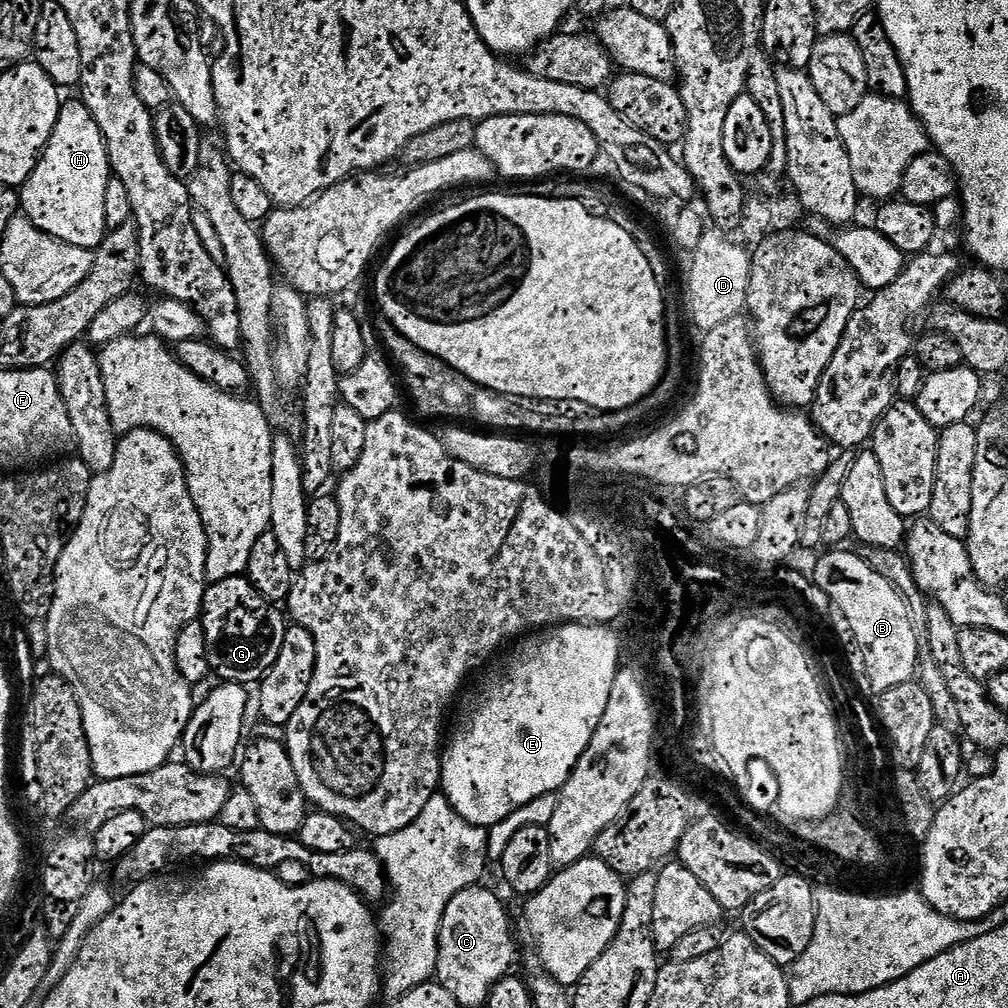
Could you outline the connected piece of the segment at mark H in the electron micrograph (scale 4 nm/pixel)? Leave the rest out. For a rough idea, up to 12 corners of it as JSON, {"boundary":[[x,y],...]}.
{"boundary":[[83,99],[19,189],[38,230],[104,240],[108,151]]}

